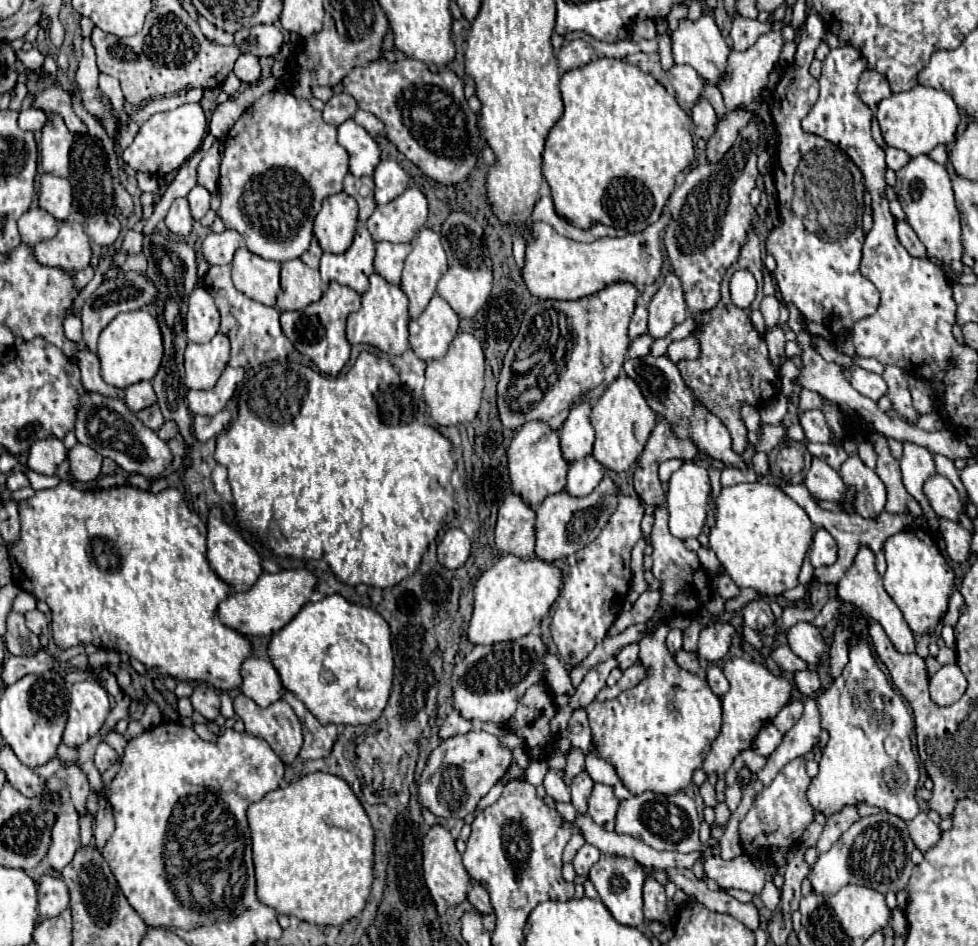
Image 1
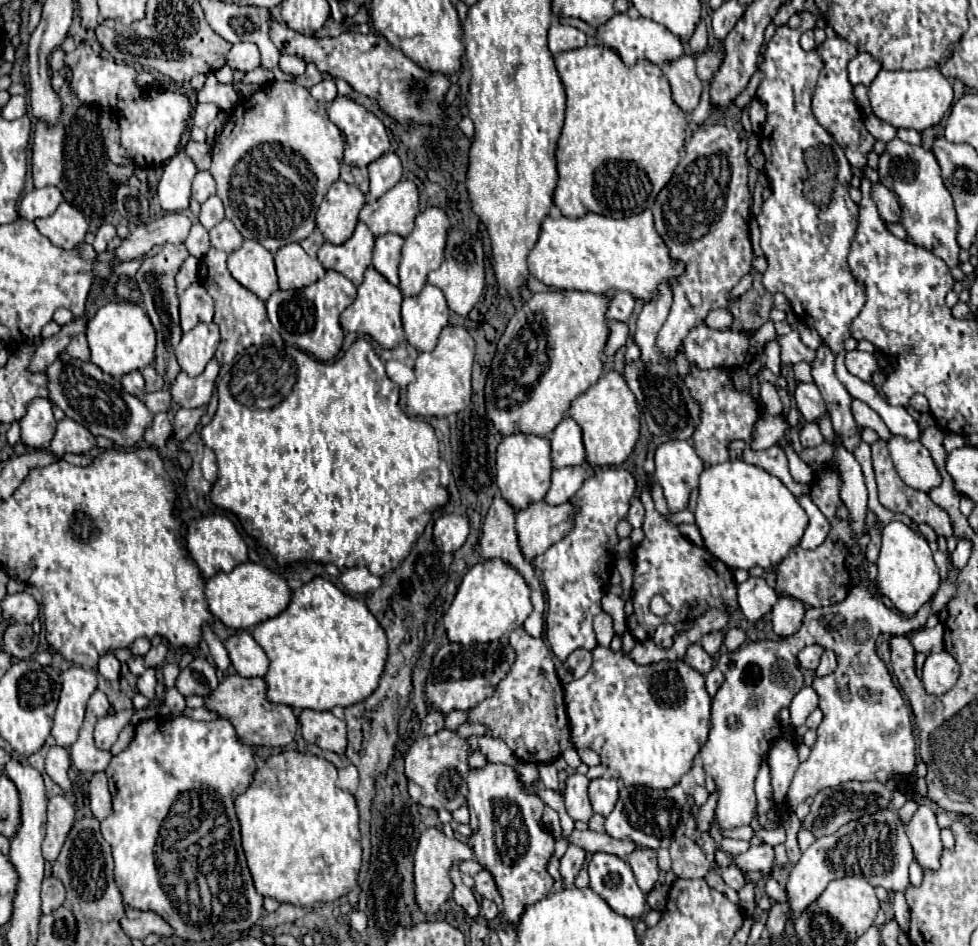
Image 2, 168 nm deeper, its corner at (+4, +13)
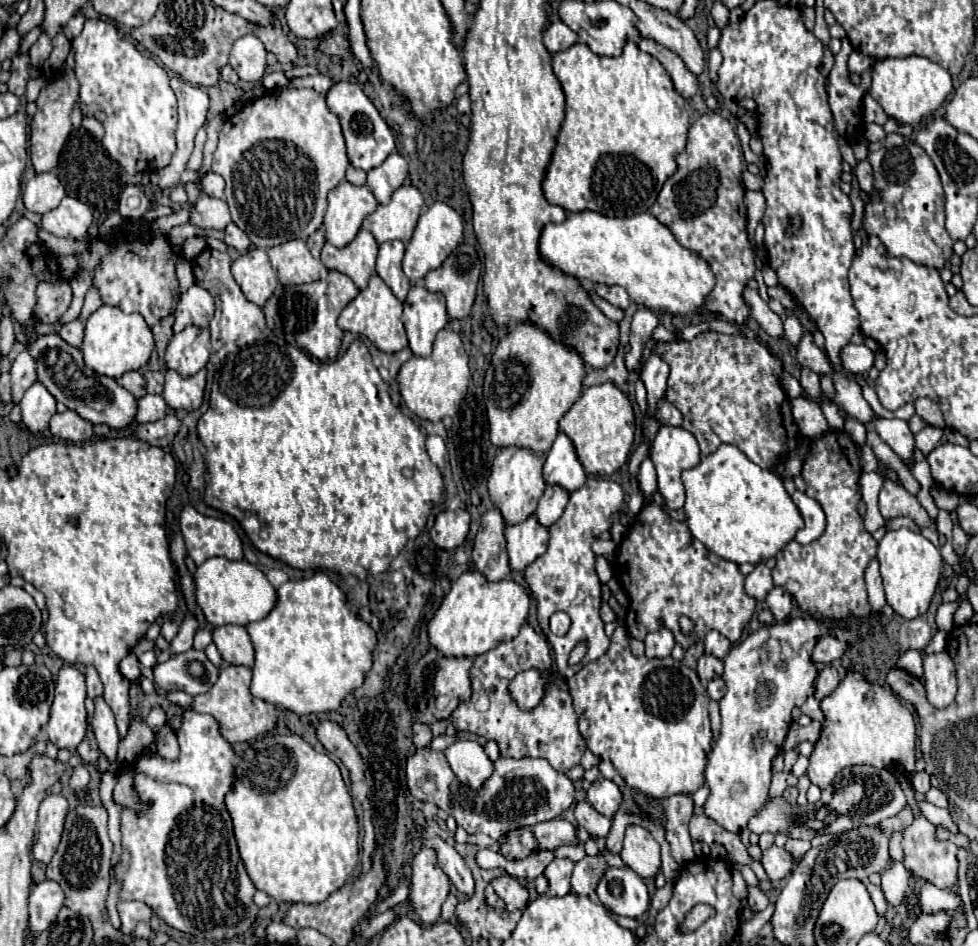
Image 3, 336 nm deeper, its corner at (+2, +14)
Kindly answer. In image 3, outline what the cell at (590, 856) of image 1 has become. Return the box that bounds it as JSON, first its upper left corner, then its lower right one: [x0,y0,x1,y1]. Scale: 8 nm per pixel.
[544,858,574,896]

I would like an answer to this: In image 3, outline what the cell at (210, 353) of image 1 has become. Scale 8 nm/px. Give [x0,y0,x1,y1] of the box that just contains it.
[164,326,210,376]

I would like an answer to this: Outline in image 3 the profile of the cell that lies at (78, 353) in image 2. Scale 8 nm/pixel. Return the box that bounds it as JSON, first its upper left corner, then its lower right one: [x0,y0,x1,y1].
[58,320,84,346]

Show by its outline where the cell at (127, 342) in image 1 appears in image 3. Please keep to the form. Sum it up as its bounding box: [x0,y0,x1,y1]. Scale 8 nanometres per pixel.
[84,306,154,380]

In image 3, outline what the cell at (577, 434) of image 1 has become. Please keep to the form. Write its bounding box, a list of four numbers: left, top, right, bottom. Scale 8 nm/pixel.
[542,434,586,492]

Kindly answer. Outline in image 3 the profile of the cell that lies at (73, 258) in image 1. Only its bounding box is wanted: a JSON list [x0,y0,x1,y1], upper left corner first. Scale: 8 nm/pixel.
[42,196,92,240]

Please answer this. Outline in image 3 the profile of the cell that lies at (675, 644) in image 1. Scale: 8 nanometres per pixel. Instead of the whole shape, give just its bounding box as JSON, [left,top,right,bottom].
[644,628,674,658]

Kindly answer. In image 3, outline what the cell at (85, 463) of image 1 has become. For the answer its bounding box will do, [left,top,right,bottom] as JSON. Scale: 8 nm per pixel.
[50,410,94,444]

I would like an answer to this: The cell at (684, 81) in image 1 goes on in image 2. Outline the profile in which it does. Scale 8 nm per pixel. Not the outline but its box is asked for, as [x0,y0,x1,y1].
[596,13,684,67]

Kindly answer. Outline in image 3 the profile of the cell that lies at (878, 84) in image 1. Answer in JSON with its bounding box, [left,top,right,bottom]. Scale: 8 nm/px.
[848,50,874,74]

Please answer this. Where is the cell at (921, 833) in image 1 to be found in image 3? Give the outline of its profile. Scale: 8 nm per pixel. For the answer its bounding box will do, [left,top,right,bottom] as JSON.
[902,816,958,890]

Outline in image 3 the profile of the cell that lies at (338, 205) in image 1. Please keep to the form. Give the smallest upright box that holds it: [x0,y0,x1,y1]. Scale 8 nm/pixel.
[324,180,378,248]

